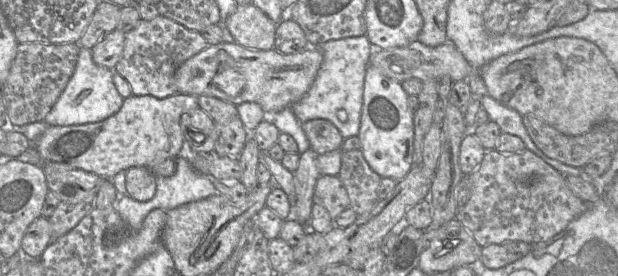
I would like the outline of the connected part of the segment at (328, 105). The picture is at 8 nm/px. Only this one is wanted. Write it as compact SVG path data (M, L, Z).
M349 37L331 40L319 46L323 60L309 91L291 107L268 116L280 133L289 134L298 145L298 154L310 149L302 123L315 119L331 122L344 139L359 135L363 106L364 80L373 46L368 37Z

